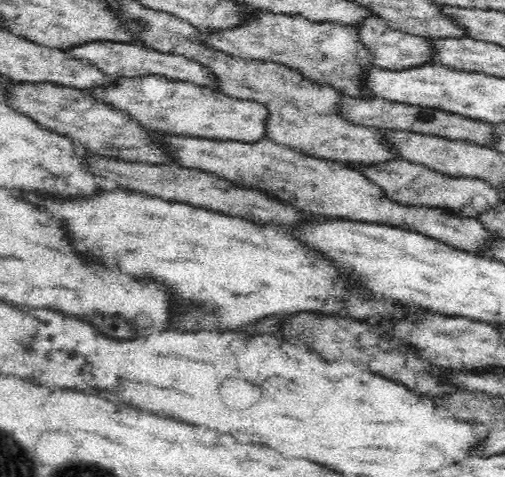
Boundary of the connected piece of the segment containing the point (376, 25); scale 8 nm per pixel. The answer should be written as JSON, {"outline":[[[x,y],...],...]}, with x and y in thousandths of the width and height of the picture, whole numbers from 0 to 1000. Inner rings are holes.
{"outline":[[[743,34],[727,36],[725,48],[707,61],[715,67],[715,80],[719,80],[727,105],[739,113],[739,130],[747,140],[798,149],[798,145],[834,140],[834,136],[861,130],[865,105],[861,105],[861,84],[853,75],[798,67],[798,63],[784,61],[778,52],[772,52],[770,44]]]}

